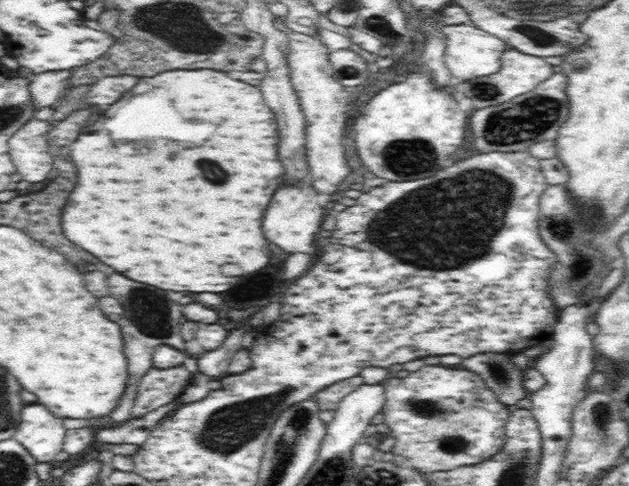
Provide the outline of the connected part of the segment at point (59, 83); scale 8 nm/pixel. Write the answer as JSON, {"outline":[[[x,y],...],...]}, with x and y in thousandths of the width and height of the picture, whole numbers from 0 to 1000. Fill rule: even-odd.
{"outline":[[[111,144],[70,148],[60,152],[43,173],[52,226],[67,226],[83,218],[105,189]]]}

